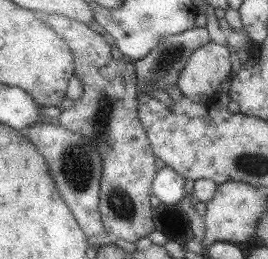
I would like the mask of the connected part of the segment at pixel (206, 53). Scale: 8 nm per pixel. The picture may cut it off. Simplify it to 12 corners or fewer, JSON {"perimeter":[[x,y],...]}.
{"perimeter":[[211,40],[191,55],[178,87],[206,103],[236,70],[234,52]]}

